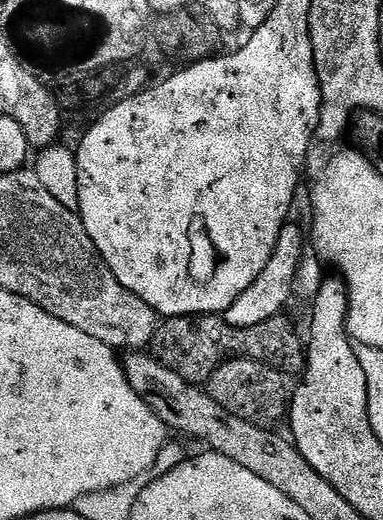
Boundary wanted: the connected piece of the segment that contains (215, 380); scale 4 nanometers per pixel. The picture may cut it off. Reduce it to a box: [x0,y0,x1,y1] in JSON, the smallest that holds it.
[208,361,288,429]

